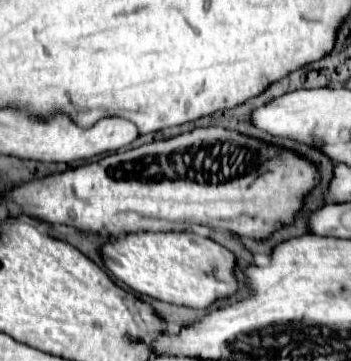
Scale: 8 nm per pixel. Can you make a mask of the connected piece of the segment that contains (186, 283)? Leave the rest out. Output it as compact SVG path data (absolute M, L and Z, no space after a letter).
M133 232L105 242L99 256L107 272L127 284L133 292L163 302L189 308L207 308L217 298L227 298L237 290L233 278L235 256L217 242L193 232Z

